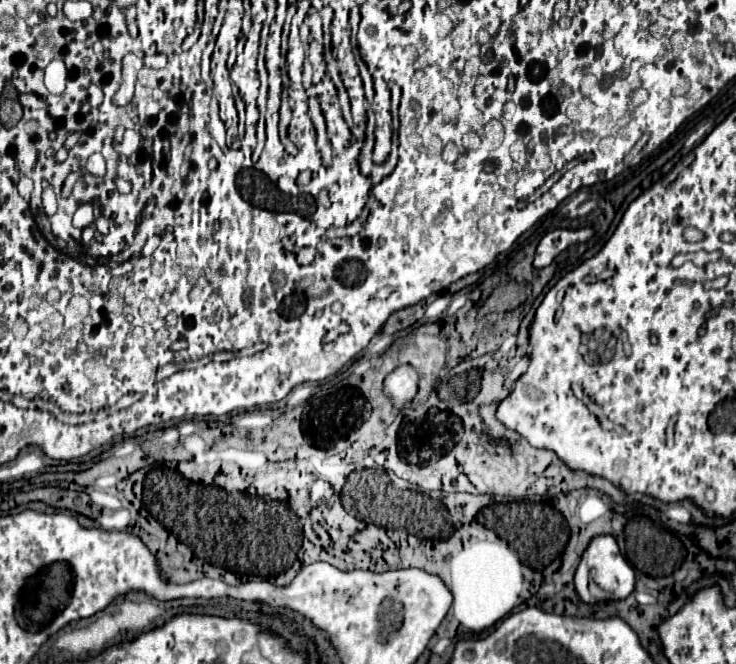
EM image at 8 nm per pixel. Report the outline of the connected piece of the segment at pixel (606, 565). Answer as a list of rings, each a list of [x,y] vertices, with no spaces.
[[[601,534],[591,538],[575,572],[575,590],[579,598],[589,604],[601,600],[623,600],[633,592],[633,588],[635,588],[635,572],[629,566],[629,562],[623,558],[615,538],[611,534]]]

